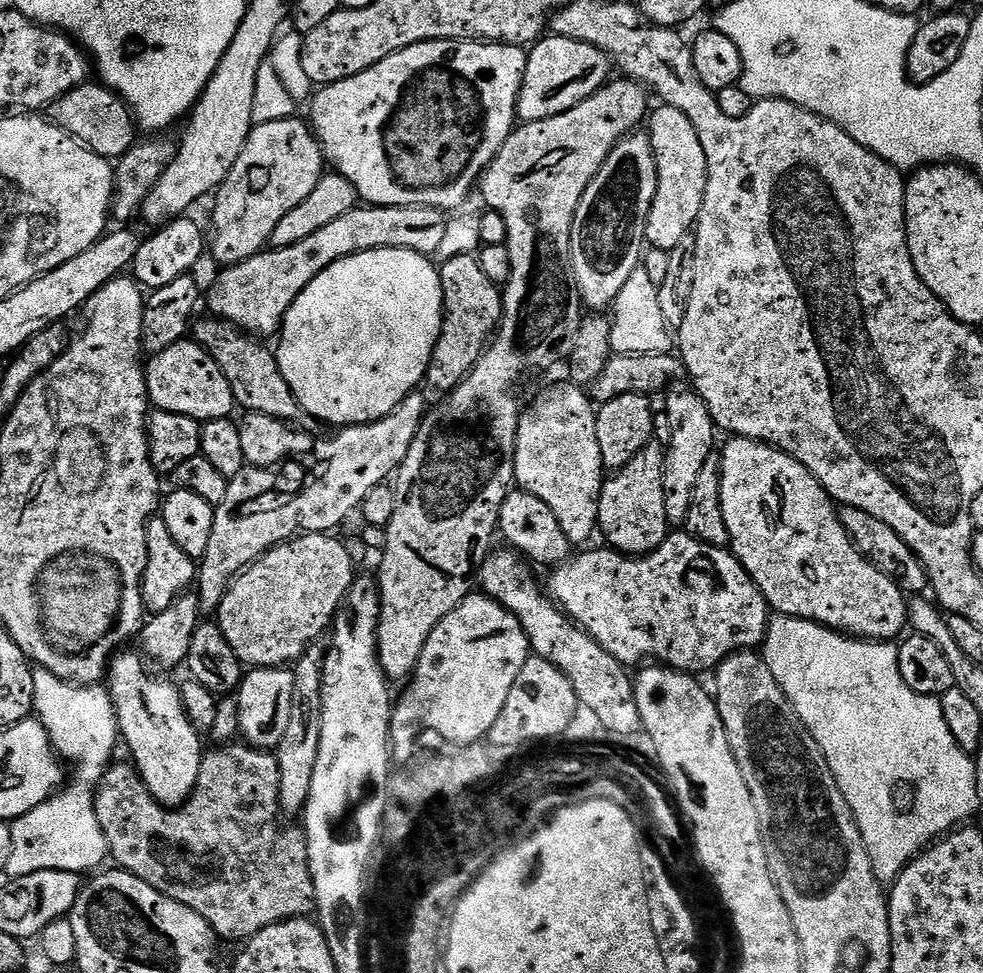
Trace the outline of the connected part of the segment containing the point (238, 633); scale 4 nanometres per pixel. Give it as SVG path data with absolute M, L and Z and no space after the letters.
M305 534L286 544L277 544L233 580L220 603L218 623L241 665L295 665L315 645L312 643L333 627L336 611L354 579L352 556L347 546L334 537Z

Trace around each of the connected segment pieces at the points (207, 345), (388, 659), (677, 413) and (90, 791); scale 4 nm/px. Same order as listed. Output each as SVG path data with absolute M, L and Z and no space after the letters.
M211 314L205 317L205 320L195 321L194 339L208 351L214 362L218 362L218 370L222 370L226 382L230 382L230 390L237 405L244 412L266 414L270 418L278 418L286 424L302 428L305 432L315 433L318 422L309 412L304 411L298 398L294 398L286 378L282 378L282 370L276 361L275 351L264 345L267 343L248 335L241 328L236 328L225 320L217 320Z
M627 78L619 79L609 79L608 83L598 89L593 96L586 98L581 104L574 105L574 107L562 114L554 114L550 118L542 118L541 120L530 120L513 128L510 135L506 138L502 150L498 150L498 154L490 162L490 166L484 171L484 175L478 181L478 192L484 195L484 200L488 203L487 207L491 211L502 214L504 234L508 249L510 250L510 278L502 285L504 313L500 315L500 326L496 329L488 347L480 355L480 361L468 371L468 376L464 381L451 394L443 397L439 402L433 403L436 404L433 408L431 405L425 411L424 418L420 421L420 429L416 431L414 442L394 476L396 501L394 502L393 517L390 518L386 527L386 546L382 550L381 555L384 557L380 560L380 572L378 571L380 621L378 622L378 634L376 635L378 658L380 659L382 670L389 681L407 681L412 673L416 671L418 658L422 654L430 634L434 634L438 622L442 622L442 618L446 618L446 614L453 612L473 591L474 573L484 563L484 559L493 551L494 545L492 545L492 539L497 539L498 536L502 502L508 497L508 493L515 481L515 439L518 438L518 426L522 413L522 404L520 406L520 400L516 397L516 383L523 376L528 376L531 372L538 371L539 368L552 368L559 360L560 363L567 361L570 350L574 350L574 338L578 338L578 326L582 319L582 301L580 299L580 291L576 285L576 279L574 278L572 255L570 254L570 234L574 226L574 214L578 210L578 202L582 202L582 194L586 194L586 186L590 186L594 174L598 174L598 170L602 170L602 162L606 162L610 150L614 150L614 146L623 136L637 131L645 123L646 117L650 112L650 107L648 108L648 96L650 100L649 89L635 80Z
M688 386L674 388L676 387L663 397L665 400L662 404L662 411L670 418L672 431L664 453L662 490L666 494L666 518L669 525L683 526L690 514L690 498L694 498L694 485L698 483L698 474L702 466L706 466L706 458L710 458L710 454L717 447L718 429L712 421L706 402L702 402L695 390Z
M37 667L32 677L32 707L48 732L57 756L70 765L70 779L66 787L46 803L11 821L14 854L10 854L6 872L12 878L48 870L88 874L99 869L99 864L110 856L106 834L102 834L102 826L98 826L96 787L114 760L116 740L118 744L116 707L107 687L100 684L71 684L42 667Z

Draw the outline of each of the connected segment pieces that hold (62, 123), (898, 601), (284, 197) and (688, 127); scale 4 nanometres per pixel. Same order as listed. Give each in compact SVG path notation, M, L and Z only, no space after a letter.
M82 83L59 96L53 104L48 105L46 116L61 132L75 138L91 152L115 162L137 143L138 125L131 108L120 96L112 89L105 88L103 83L92 83Z
M745 436L729 439L729 444L720 452L720 477L722 478L722 518L726 522L728 543L730 550L742 562L742 566L750 574L750 578L762 590L768 600L769 609L782 616L793 616L799 620L809 620L815 624L822 624L834 632L839 632L849 638L875 640L877 642L892 642L900 631L908 628L908 600L904 589L898 587L889 576L882 574L870 561L854 546L854 542L846 534L840 521L840 513L828 491L792 456L780 451L771 444L762 444L758 440L747 440Z
M298 119L255 125L250 138L246 138L246 146L242 146L242 154L238 154L238 162L234 162L230 174L226 174L216 189L216 205L212 208L212 228L216 233L210 236L210 256L220 266L237 264L265 251L274 226L278 226L294 206L306 202L310 190L326 175L320 142L311 127Z
M667 106L657 109L657 112L655 109L651 113L646 124L646 131L652 138L656 163L656 193L650 206L644 239L651 247L669 253L674 246L678 246L678 242L682 242L682 238L689 236L695 229L702 202L706 198L708 167L706 150L702 150L698 130L694 130L690 118L686 118L682 110L674 110Z

